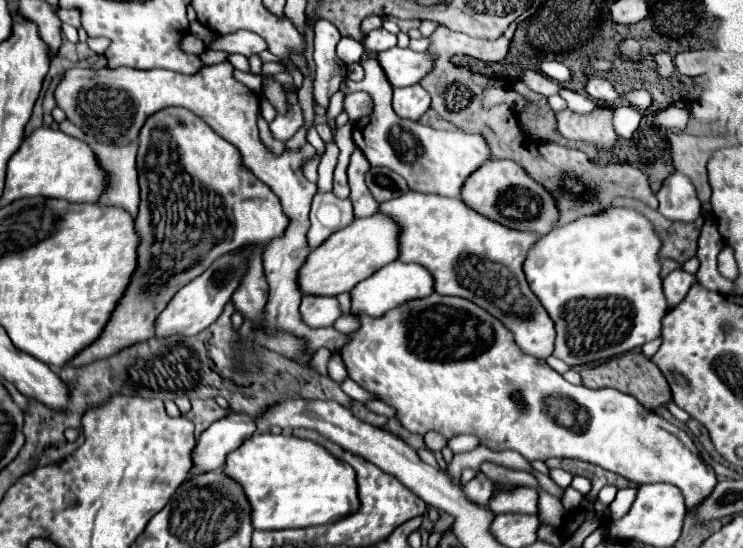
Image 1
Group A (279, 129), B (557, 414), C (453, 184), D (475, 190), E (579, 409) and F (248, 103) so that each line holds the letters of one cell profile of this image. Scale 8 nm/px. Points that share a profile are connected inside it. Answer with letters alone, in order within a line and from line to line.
A
B E
C
D
F

